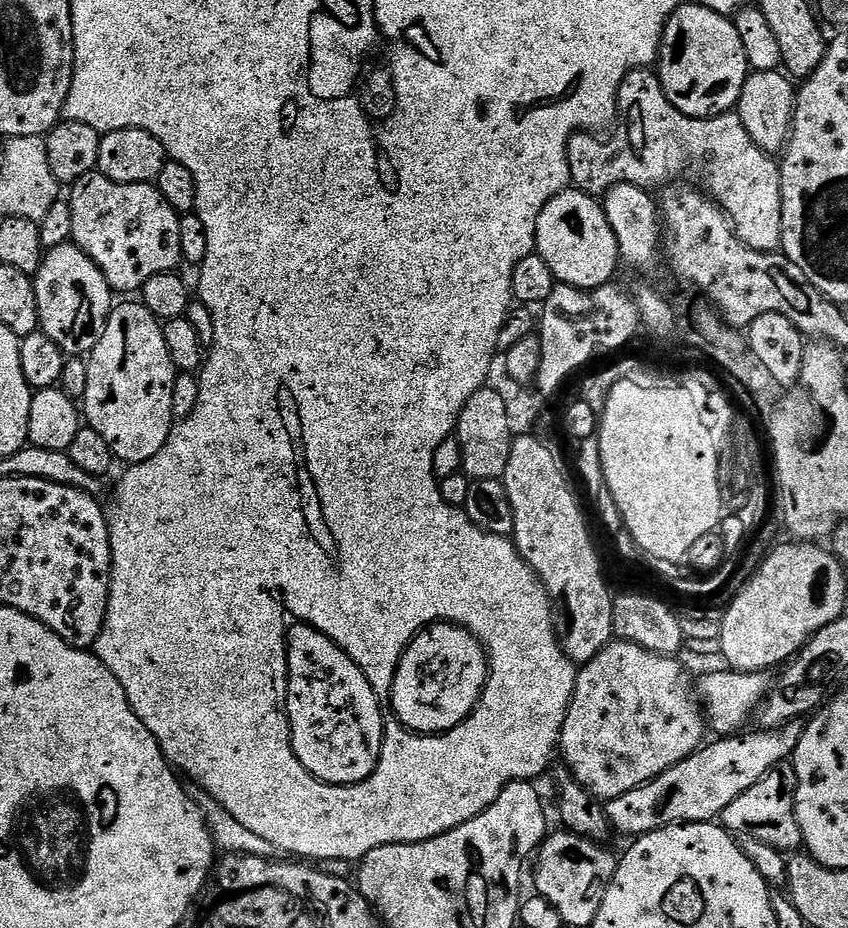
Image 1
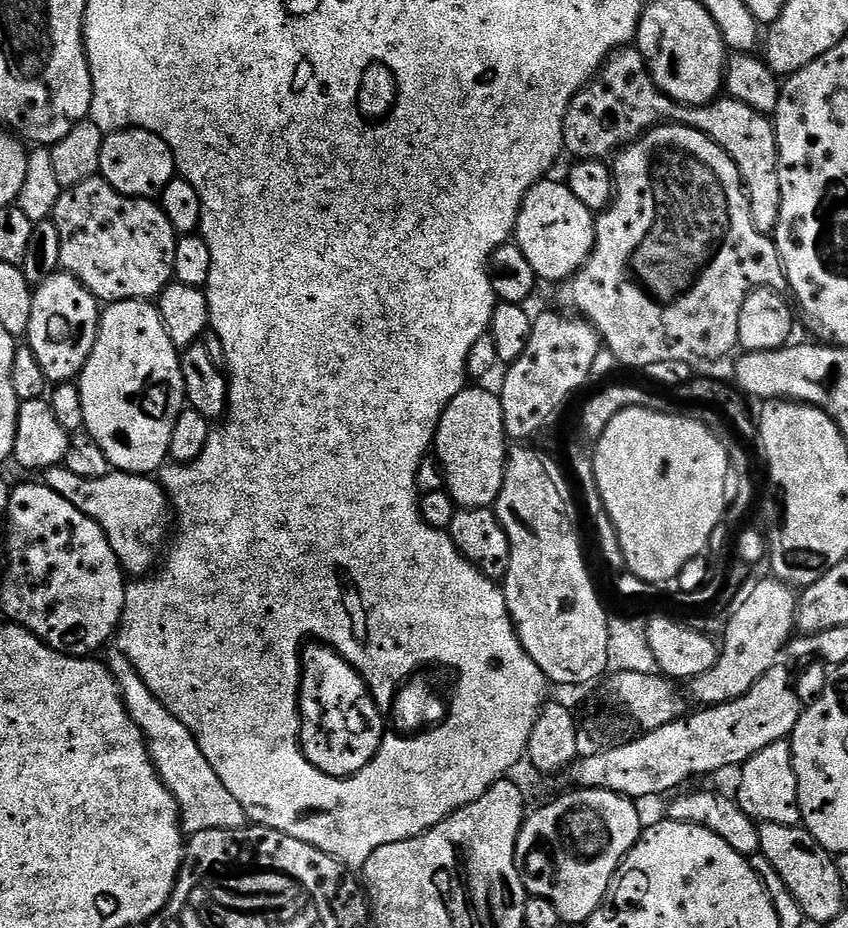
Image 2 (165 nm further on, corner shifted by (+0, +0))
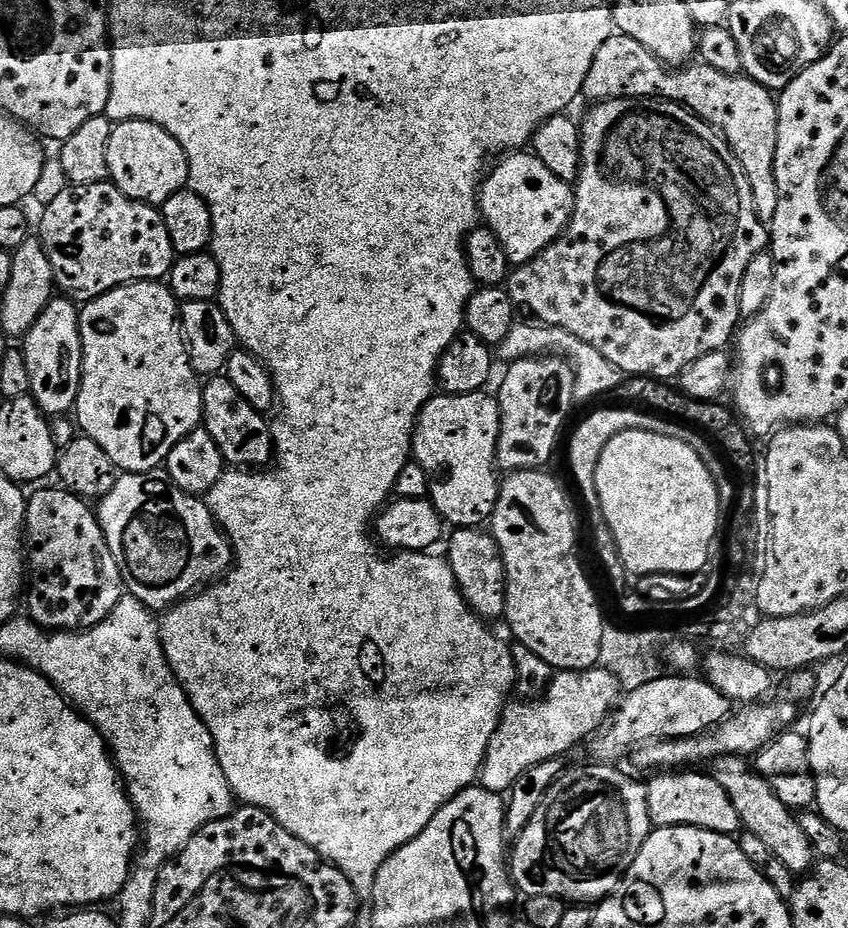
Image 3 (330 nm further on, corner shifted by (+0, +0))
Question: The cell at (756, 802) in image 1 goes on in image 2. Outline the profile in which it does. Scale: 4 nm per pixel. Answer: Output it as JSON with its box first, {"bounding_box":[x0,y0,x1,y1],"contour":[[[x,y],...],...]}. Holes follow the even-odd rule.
{"bounding_box":[734,739,801,828],"contour":[[[787,739],[766,746],[766,750],[758,750],[758,754],[751,756],[739,772],[740,789],[734,792],[734,799],[752,820],[791,828],[801,823],[798,778],[792,765],[792,745]]]}

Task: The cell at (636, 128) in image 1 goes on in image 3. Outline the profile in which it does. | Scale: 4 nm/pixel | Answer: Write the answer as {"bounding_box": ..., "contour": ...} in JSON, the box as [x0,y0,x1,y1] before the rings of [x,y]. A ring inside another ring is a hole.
{"bounding_box":[583,34,778,226],"contour":[[[614,34],[602,42],[598,54],[594,54],[594,62],[590,62],[590,74],[586,74],[583,99],[588,102],[602,100],[669,100],[672,104],[681,104],[683,108],[694,113],[698,119],[706,121],[716,129],[730,146],[730,150],[738,158],[746,178],[750,182],[750,194],[754,198],[754,210],[765,226],[771,225],[774,214],[778,214],[778,182],[774,178],[774,154],[778,150],[778,100],[767,88],[746,74],[731,76],[722,70],[714,70],[714,66],[706,66],[702,62],[692,62],[673,70],[642,46],[642,42],[634,42],[634,38]]]}

